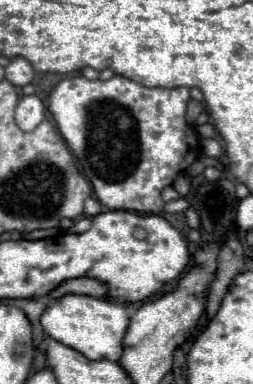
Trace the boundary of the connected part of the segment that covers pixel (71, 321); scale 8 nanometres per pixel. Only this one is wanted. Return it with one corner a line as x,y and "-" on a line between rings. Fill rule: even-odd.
65,295
59,303
45,309
41,325
51,339
83,353
87,359
119,361
123,355
123,337
129,327
129,315
121,303
111,303
89,295

